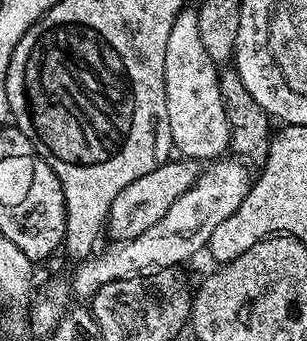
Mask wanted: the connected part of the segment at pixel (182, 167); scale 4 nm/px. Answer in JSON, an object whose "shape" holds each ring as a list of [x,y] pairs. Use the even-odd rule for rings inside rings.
{"shape":[[[193,160],[177,161],[181,162],[167,161],[159,168],[155,168],[155,172],[147,172],[147,176],[131,180],[131,184],[127,184],[127,188],[123,188],[119,196],[115,196],[107,219],[107,234],[109,230],[114,243],[135,240],[135,236],[143,236],[143,232],[147,232],[151,224],[159,224],[159,220],[167,216],[167,208],[171,208],[171,204],[175,204],[175,200],[179,200],[179,196],[183,196],[187,188],[197,183],[198,163]]]}

